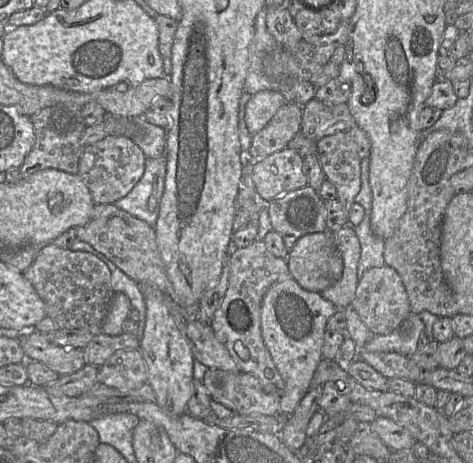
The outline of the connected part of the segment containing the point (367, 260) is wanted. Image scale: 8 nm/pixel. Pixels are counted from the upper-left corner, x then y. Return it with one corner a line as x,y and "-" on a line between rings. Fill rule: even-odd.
365,213
362,221
354,226
354,231
361,250
357,266
357,278
360,280
366,270
386,265
383,258
385,239
372,232
369,213

